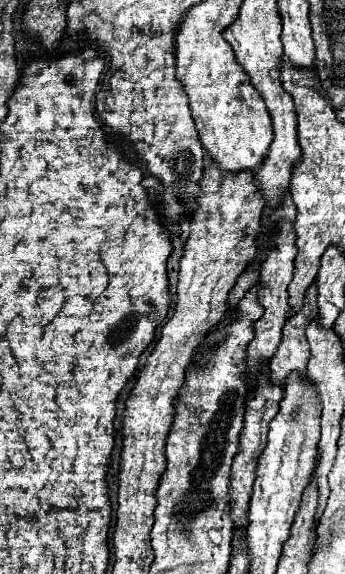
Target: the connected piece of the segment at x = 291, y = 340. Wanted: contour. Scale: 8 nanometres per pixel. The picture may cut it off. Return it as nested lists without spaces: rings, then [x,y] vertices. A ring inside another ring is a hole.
[[[313,282],[307,288],[303,308],[299,312],[295,312],[285,322],[279,348],[269,362],[275,384],[285,386],[287,376],[293,370],[299,370],[301,374],[305,372],[305,366],[309,362],[309,344],[307,344],[307,338],[305,338],[305,328],[309,326],[309,322],[315,316],[317,316],[317,286]]]

